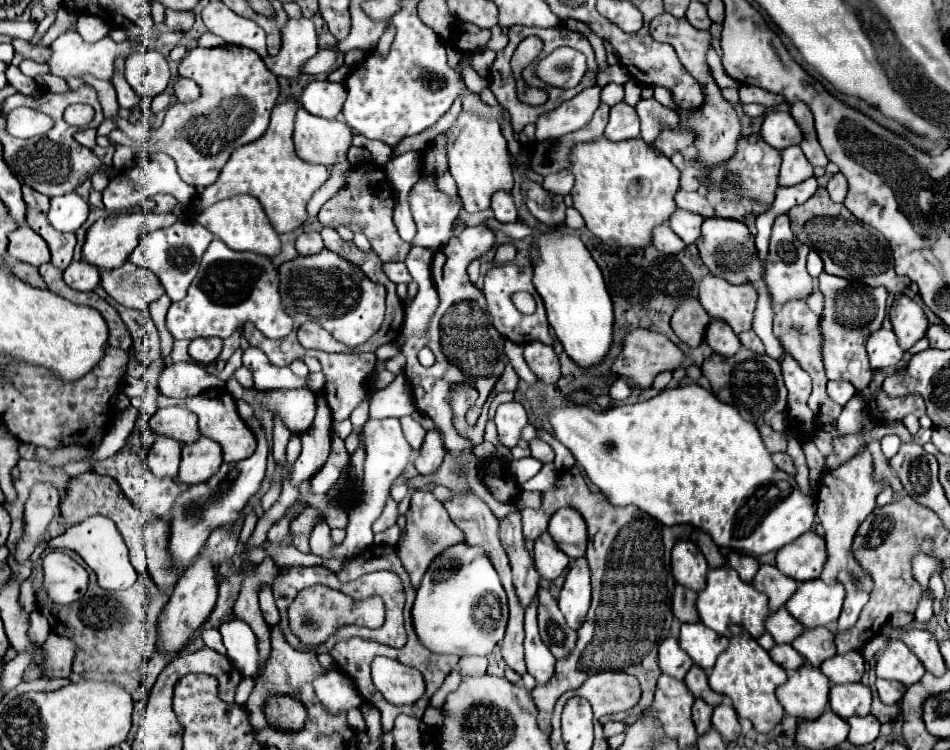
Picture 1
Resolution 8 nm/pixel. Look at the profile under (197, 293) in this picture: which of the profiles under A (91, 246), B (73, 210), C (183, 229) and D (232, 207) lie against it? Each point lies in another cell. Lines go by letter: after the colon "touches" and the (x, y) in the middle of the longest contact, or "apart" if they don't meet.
A: apart
B: apart
C: touches (195, 275)
D: touches (241, 251)

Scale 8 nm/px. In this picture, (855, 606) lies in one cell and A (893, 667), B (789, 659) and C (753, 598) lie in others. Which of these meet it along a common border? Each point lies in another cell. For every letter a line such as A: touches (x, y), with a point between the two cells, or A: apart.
A: apart
B: apart
C: apart

